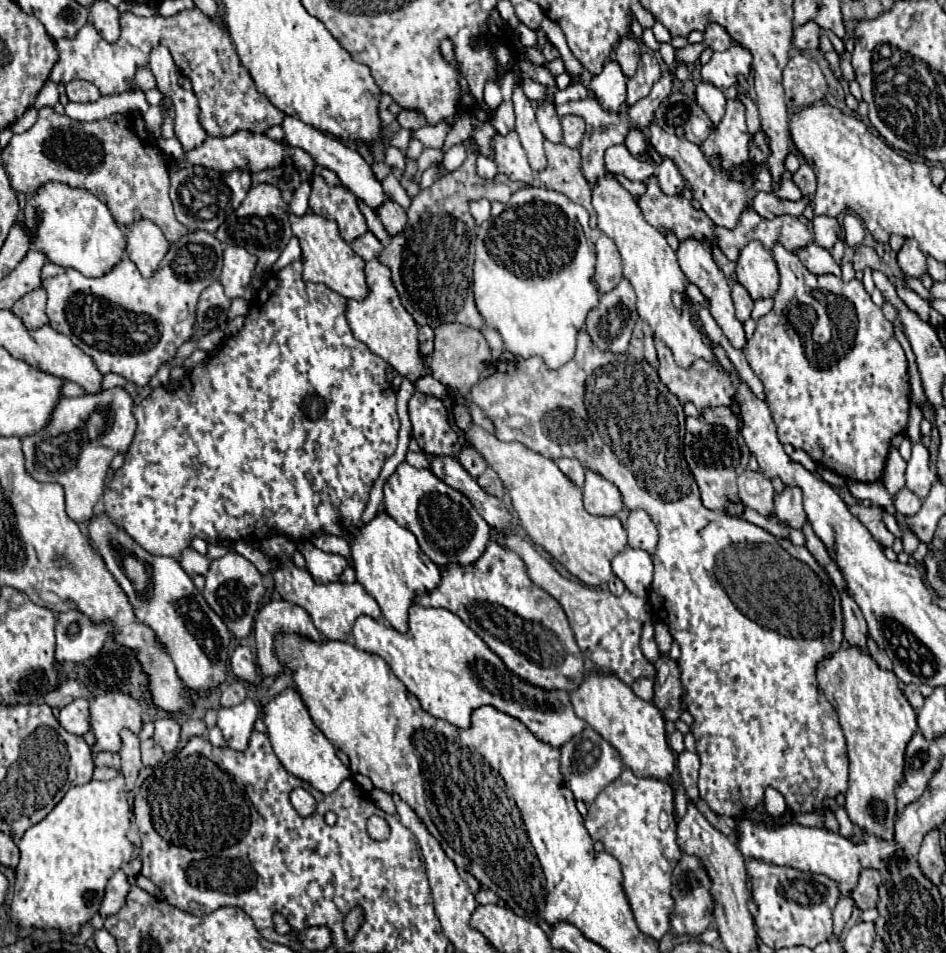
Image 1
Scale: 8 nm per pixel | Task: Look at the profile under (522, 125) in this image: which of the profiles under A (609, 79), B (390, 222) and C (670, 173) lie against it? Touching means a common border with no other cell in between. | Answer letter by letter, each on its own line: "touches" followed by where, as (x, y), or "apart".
A: apart
B: apart
C: apart

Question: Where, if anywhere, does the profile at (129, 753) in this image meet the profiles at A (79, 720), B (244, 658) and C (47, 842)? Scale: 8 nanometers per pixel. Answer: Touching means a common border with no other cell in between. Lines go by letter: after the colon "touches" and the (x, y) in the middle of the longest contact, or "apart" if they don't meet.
A: apart
B: apart
C: touches (123, 780)

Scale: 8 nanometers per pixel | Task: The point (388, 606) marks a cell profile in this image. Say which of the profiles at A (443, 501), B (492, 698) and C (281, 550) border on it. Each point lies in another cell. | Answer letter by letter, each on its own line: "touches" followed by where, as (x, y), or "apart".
A: touches (413, 534)
B: touches (394, 627)
C: touches (371, 596)

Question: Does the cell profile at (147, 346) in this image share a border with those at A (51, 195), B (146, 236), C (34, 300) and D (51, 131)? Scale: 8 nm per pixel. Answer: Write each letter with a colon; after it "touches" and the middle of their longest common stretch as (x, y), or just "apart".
A: touches (80, 271)
B: touches (138, 268)
C: touches (45, 304)
D: touches (180, 238)

